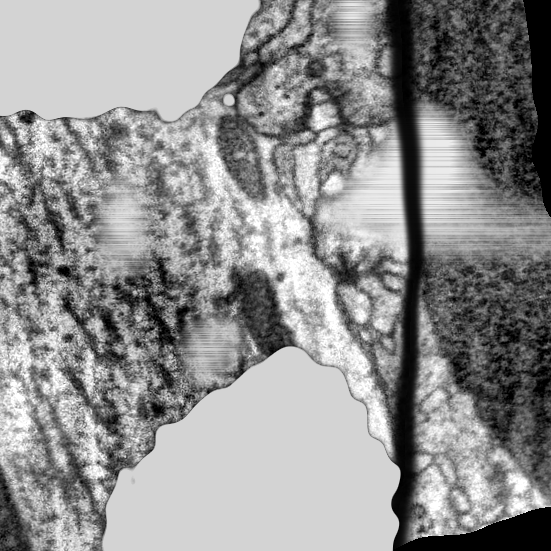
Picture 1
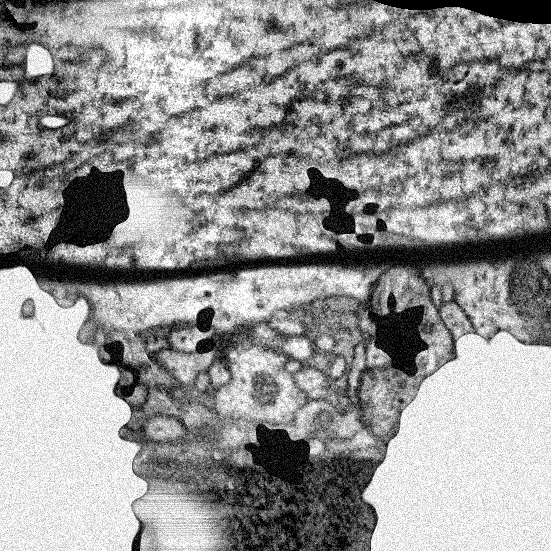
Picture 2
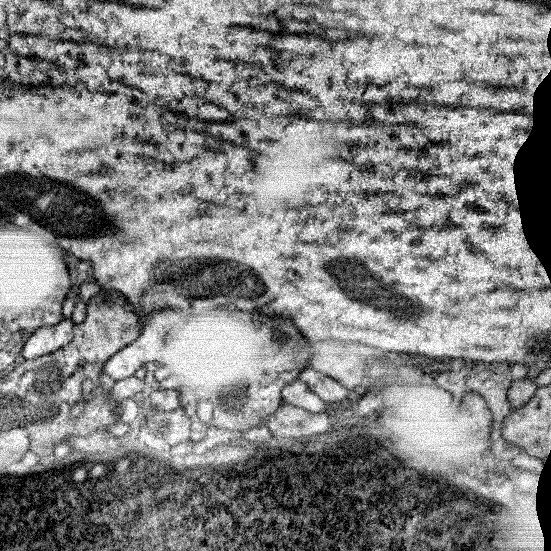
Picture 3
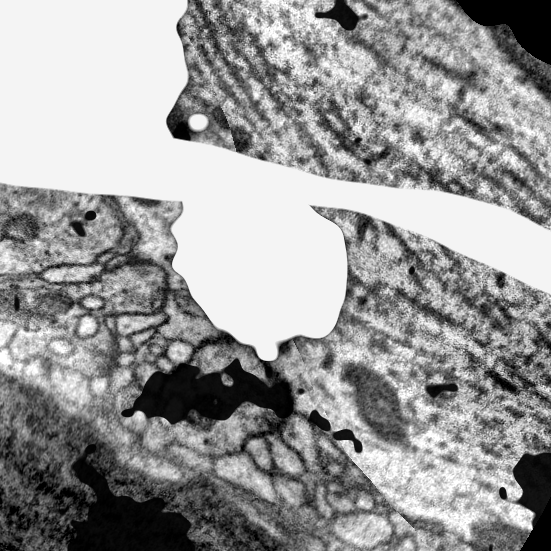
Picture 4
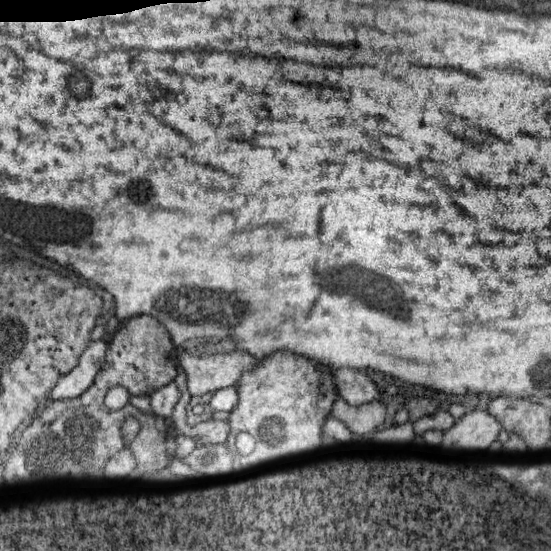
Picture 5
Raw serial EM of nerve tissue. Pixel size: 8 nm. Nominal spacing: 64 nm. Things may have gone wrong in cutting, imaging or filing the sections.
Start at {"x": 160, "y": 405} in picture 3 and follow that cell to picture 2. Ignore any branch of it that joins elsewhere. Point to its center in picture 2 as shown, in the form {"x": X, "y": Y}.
{"x": 317, "y": 387}

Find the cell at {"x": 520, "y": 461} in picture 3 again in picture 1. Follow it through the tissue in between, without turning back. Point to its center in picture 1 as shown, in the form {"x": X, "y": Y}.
{"x": 459, "y": 500}

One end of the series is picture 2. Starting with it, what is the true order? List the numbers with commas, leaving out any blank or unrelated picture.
2, 1, 5, 4, 3

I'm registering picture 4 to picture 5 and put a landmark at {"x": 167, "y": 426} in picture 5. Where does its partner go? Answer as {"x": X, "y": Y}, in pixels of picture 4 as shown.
{"x": 120, "y": 346}

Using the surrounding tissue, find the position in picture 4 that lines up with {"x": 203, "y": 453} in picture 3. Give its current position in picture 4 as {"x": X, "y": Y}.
{"x": 146, "y": 455}

